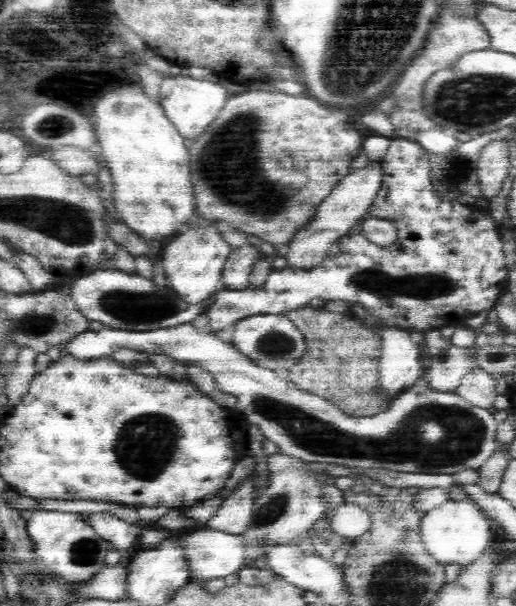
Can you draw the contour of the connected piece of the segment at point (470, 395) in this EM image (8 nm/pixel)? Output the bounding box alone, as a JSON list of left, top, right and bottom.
[455,368,498,410]

